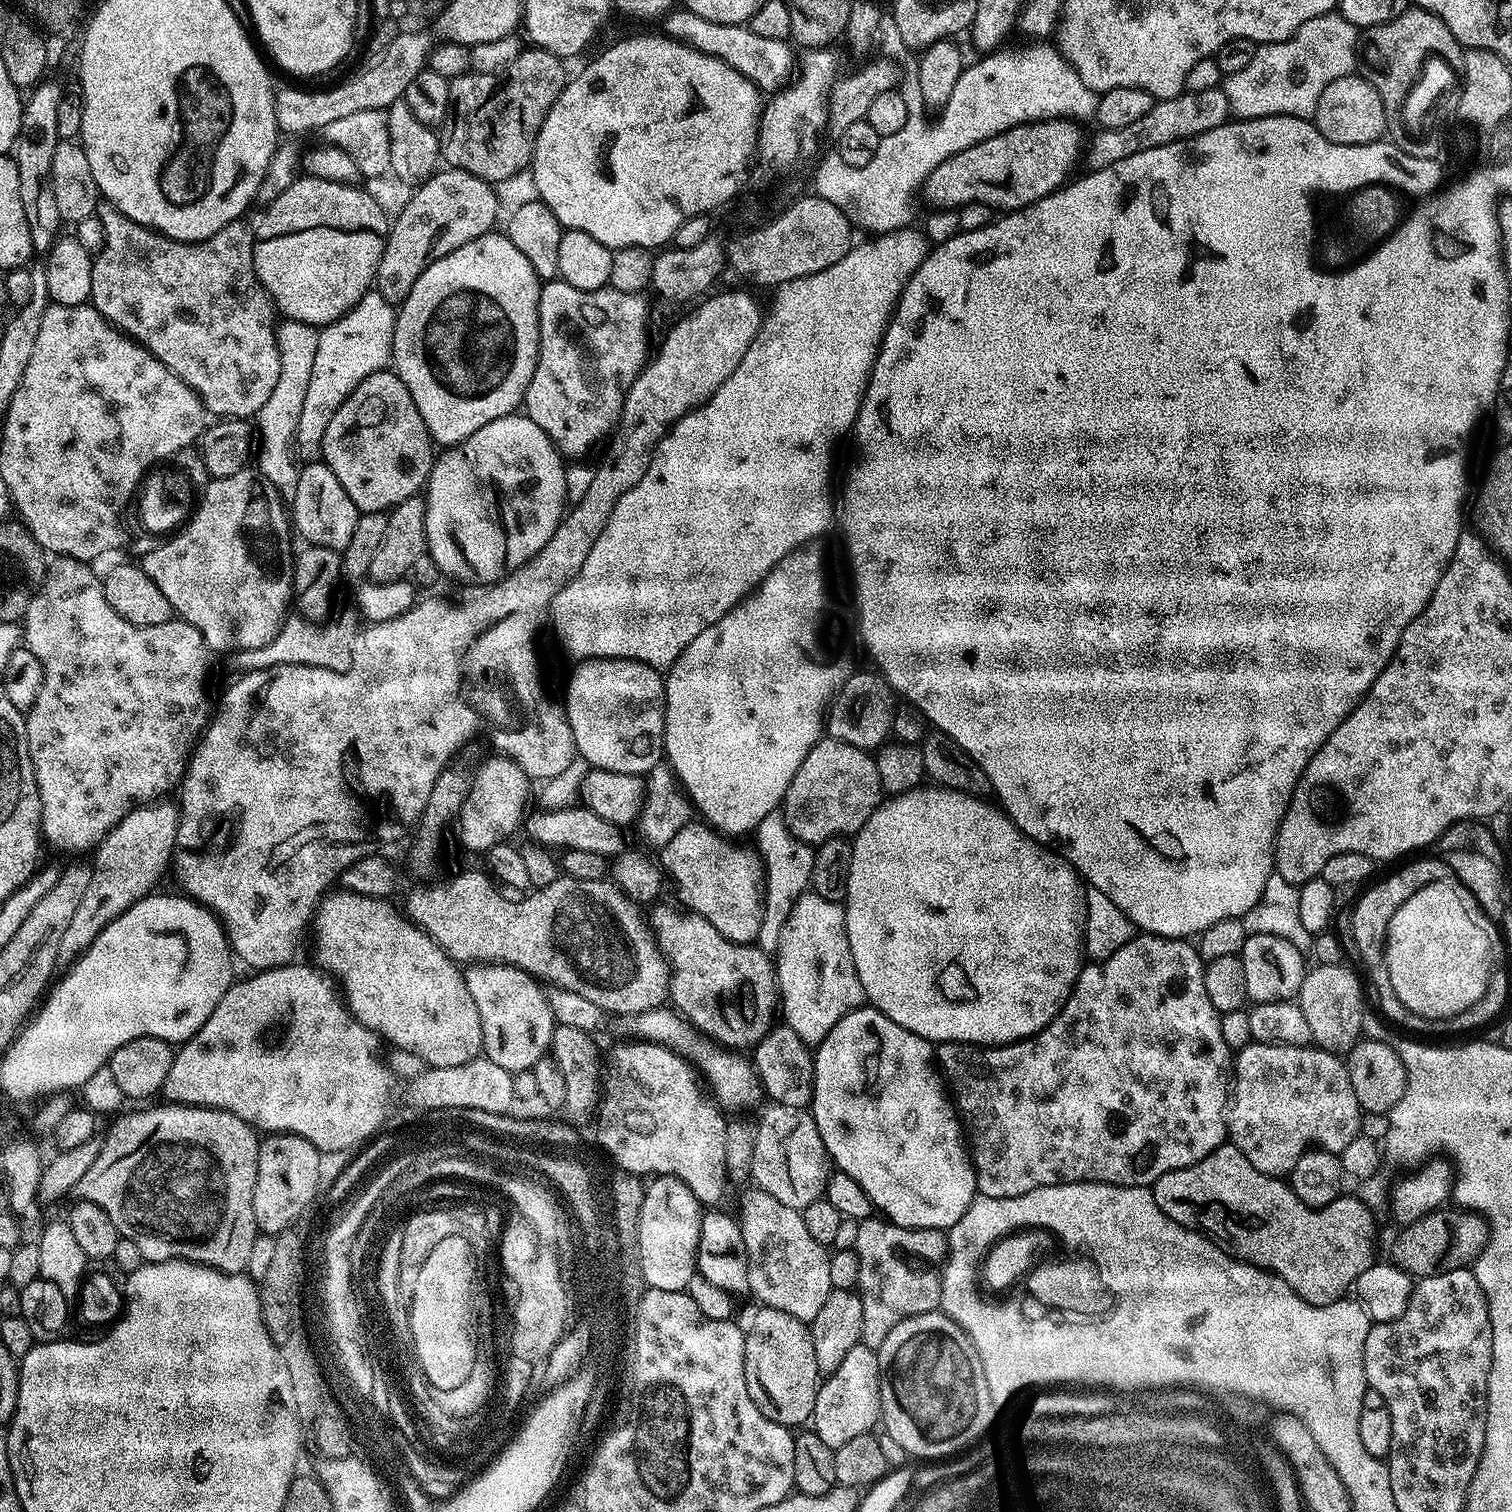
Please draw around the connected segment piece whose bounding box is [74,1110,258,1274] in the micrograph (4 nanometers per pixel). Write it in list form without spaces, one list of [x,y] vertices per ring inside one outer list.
[[[132,1110],[127,1116],[121,1115],[116,1125],[104,1136],[104,1145],[94,1158],[94,1166],[82,1174],[74,1189],[79,1199],[90,1202],[106,1214],[110,1214],[110,1222],[118,1226],[121,1236],[130,1238],[130,1242],[142,1250],[145,1261],[166,1262],[167,1260],[190,1260],[194,1264],[205,1264],[207,1268],[216,1268],[220,1273],[240,1274],[250,1262],[250,1250],[254,1250],[254,1242],[258,1235],[254,1218],[254,1184],[240,1184],[240,1176],[232,1176],[232,1166],[210,1166],[210,1162],[202,1166],[182,1166],[180,1152],[176,1150],[176,1158],[172,1160],[170,1148],[164,1154],[162,1150],[148,1152],[148,1156],[132,1154],[120,1160],[120,1136],[122,1134],[148,1134],[148,1120],[138,1118],[138,1110]]]

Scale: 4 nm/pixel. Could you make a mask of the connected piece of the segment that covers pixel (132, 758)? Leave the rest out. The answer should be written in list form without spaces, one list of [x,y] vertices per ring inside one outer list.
[[[67,558],[59,561],[60,565],[51,569],[50,575],[45,579],[43,588],[36,593],[36,597],[30,602],[28,612],[22,621],[22,640],[23,643],[37,656],[44,667],[44,682],[40,687],[40,694],[32,707],[27,709],[26,723],[28,725],[28,749],[30,750],[30,758],[34,766],[34,774],[38,782],[38,790],[40,791],[40,827],[42,836],[45,841],[48,840],[52,844],[57,844],[60,848],[89,848],[95,849],[103,840],[104,835],[118,822],[122,822],[122,818],[126,818],[126,814],[130,814],[134,809],[140,807],[141,804],[147,804],[155,801],[157,798],[163,797],[170,788],[176,784],[179,785],[184,779],[184,773],[188,767],[188,761],[191,757],[193,748],[196,747],[203,731],[210,723],[210,708],[208,712],[208,656],[210,657],[210,649],[206,638],[194,626],[190,626],[190,622],[174,618],[170,622],[162,622],[162,626],[134,626],[130,622],[126,622],[126,618],[122,618],[122,614],[118,614],[118,610],[114,610],[114,606],[110,606],[110,602],[106,602],[106,594],[104,593],[104,581],[99,575],[92,573],[93,565],[83,560],[69,560]]]

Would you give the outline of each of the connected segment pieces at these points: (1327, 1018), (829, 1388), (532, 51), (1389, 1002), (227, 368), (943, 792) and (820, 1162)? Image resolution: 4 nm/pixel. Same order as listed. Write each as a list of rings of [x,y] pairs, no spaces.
[[[1316,964],[1305,971],[1298,1003],[1310,1026],[1312,1044],[1328,1052],[1347,1054],[1360,1043],[1364,1028],[1364,988],[1356,972],[1342,964]]]
[[[858,1343],[838,1370],[823,1377],[820,1389],[816,1392],[816,1401],[810,1421],[811,1431],[826,1442],[833,1450],[846,1446],[853,1438],[869,1435],[872,1427],[881,1423],[880,1415],[880,1363],[876,1357],[877,1349]]]
[[[528,46],[508,64],[506,74],[469,71],[452,78],[450,106],[439,133],[443,163],[489,182],[508,180],[525,171],[532,162],[538,130],[570,79],[564,64],[545,48]]]
[[[1412,858],[1404,863],[1399,865],[1401,868],[1397,872],[1390,873],[1385,880],[1378,881],[1379,879],[1377,879],[1375,882],[1369,883],[1350,908],[1350,913],[1352,913],[1352,940],[1356,943],[1357,950],[1360,951],[1361,962],[1368,967],[1368,976],[1372,979],[1373,986],[1376,987],[1376,996],[1380,999],[1380,1008],[1394,1023],[1401,1024],[1402,1027],[1409,1028],[1412,1031],[1409,1033],[1419,1034],[1424,1038],[1436,1038],[1432,1036],[1440,1035],[1448,1036],[1451,1032],[1468,1032],[1471,1028],[1480,1028],[1483,1024],[1490,1023],[1495,1016],[1500,1016],[1505,1008],[1501,1004],[1474,1002],[1474,1006],[1462,1010],[1462,1014],[1454,1014],[1450,1018],[1442,1018],[1441,1020],[1431,1020],[1411,1012],[1398,998],[1398,994],[1394,994],[1394,990],[1390,986],[1390,974],[1384,957],[1390,918],[1394,918],[1394,914],[1398,914],[1398,906],[1402,906],[1402,902],[1406,902],[1406,898],[1414,898],[1414,894],[1418,894],[1418,890],[1422,890],[1429,884],[1429,880],[1426,879],[1426,868],[1440,868],[1445,864],[1443,859],[1440,858]]]
[[[101,203],[98,208],[98,215],[102,222],[102,234],[104,244],[99,252],[95,253],[92,261],[92,299],[93,308],[97,308],[104,316],[104,319],[119,330],[123,335],[131,338],[141,347],[145,348],[150,355],[158,360],[162,366],[166,366],[180,378],[186,386],[190,386],[200,395],[200,401],[208,409],[209,413],[216,418],[249,418],[255,417],[261,410],[264,403],[274,394],[274,386],[278,386],[280,377],[280,346],[276,339],[278,329],[278,313],[272,297],[264,288],[254,268],[254,242],[256,234],[253,225],[244,224],[243,219],[230,222],[218,234],[214,234],[208,240],[199,240],[196,244],[181,244],[178,240],[171,240],[160,232],[153,232],[152,229],[126,218],[112,204]]]
[[[921,786],[881,802],[851,841],[850,878],[842,903],[846,934],[850,938],[850,954],[854,954],[854,970],[858,970],[858,982],[862,982],[862,990],[871,1007],[898,1022],[898,1026],[918,1034],[923,1040],[957,1040],[963,1044],[995,1046],[1013,1044],[1016,1040],[1034,1036],[1060,1013],[1060,1005],[1072,993],[1082,967],[1085,889],[1080,888],[1081,877],[1060,853],[1031,840],[1008,817],[1007,812],[995,803],[988,803],[992,802],[953,788]]]
[[[769,1103],[767,1107],[768,1109],[758,1116],[756,1125],[758,1142],[754,1146],[752,1155],[751,1183],[756,1183],[755,1187],[759,1191],[770,1194],[770,1198],[776,1198],[783,1205],[802,1210],[806,1206],[810,1206],[810,1202],[823,1197],[824,1187],[827,1186],[830,1175],[828,1151],[824,1148],[822,1134],[818,1134],[818,1126],[808,1108],[773,1103]]]

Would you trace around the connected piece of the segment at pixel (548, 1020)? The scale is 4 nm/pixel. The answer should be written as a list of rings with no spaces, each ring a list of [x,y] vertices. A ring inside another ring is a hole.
[[[472,966],[467,969],[466,979],[470,998],[474,998],[474,1006],[478,1006],[478,1018],[482,1018],[482,1052],[486,1059],[494,1062],[494,1066],[502,1066],[502,1070],[513,1074],[527,1072],[538,1061],[545,1059],[546,1053],[551,1049],[552,1032],[557,1023],[552,1018],[548,997],[541,981],[535,980],[521,968],[511,966]]]

